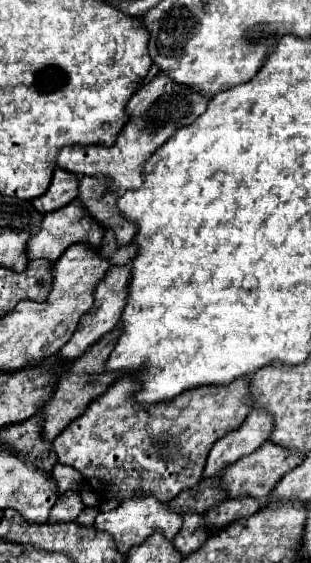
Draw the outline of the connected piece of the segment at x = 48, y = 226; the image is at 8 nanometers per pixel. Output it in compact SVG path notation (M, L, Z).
M74 200L70 202L68 206L60 208L60 210L54 210L54 212L48 212L42 220L42 226L38 230L38 234L34 234L28 244L26 244L26 258L32 260L36 258L36 246L40 248L38 250L38 258L44 258L48 262L56 262L66 248L70 248L72 244L88 244L88 246L98 246L100 240L102 240L102 234L104 230L84 212L84 208Z

